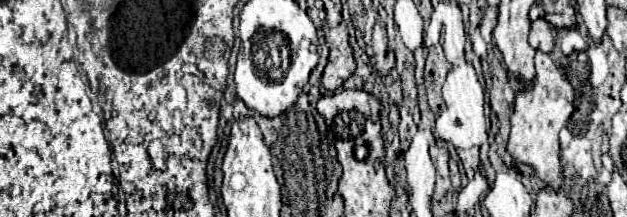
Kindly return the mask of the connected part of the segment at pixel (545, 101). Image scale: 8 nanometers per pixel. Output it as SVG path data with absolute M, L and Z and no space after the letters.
M537 51L535 55L535 67L537 75L531 83L527 83L515 97L513 113L511 113L511 137L507 143L509 155L525 165L531 165L537 175L551 185L553 189L559 189L561 175L559 175L559 131L567 125L571 113L573 113L573 99L575 91L571 83L565 79L565 75L555 67L549 55Z

